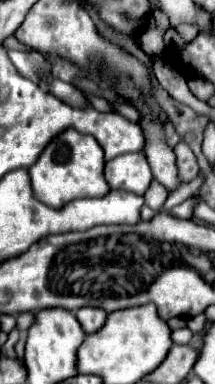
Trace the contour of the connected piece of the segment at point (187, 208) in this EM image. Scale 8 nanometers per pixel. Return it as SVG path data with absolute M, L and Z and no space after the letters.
M192 197L172 209L172 215L178 219L192 219L192 213L194 213L194 199Z

